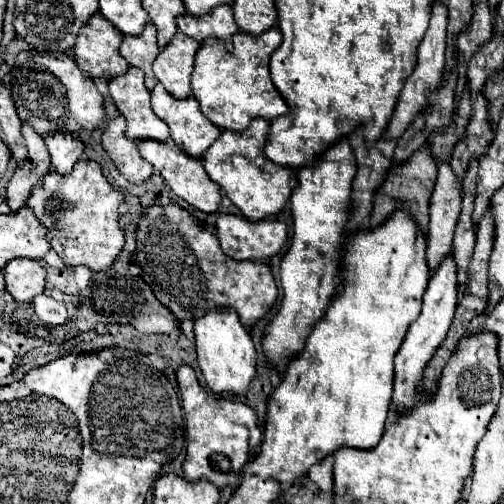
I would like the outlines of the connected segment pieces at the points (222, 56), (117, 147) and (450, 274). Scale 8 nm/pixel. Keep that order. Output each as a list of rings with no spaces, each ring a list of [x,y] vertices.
[[[271,27],[263,35],[239,33],[233,39],[233,51],[227,51],[223,43],[207,39],[201,43],[195,55],[195,69],[191,75],[191,93],[199,101],[203,115],[219,129],[243,131],[257,117],[277,119],[289,111],[289,105],[275,89],[269,75],[269,57],[281,43],[281,31]]]
[[[121,115],[105,127],[103,149],[129,183],[143,183],[151,177],[153,167],[139,155],[137,145],[125,137],[125,119]]]
[[[449,253],[437,267],[437,271],[431,275],[429,287],[423,295],[423,309],[419,317],[411,323],[407,337],[395,357],[395,393],[393,393],[393,403],[391,407],[407,407],[407,403],[415,403],[415,387],[421,387],[421,377],[423,369],[429,363],[431,355],[439,347],[439,343],[447,335],[447,327],[451,325],[451,319],[455,315],[457,307],[457,263],[453,253]]]

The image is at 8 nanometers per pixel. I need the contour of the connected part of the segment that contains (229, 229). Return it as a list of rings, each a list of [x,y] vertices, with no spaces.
[[[219,215],[217,237],[223,247],[223,253],[235,261],[269,261],[281,251],[287,241],[287,225],[277,219],[263,219],[251,223],[241,215]]]

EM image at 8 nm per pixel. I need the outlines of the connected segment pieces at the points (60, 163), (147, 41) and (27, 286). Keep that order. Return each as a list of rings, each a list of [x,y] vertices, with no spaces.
[[[51,135],[45,139],[45,145],[51,155],[53,171],[59,175],[69,175],[85,149],[81,139],[71,135]]]
[[[151,23],[143,29],[141,35],[123,37],[119,53],[131,67],[137,67],[145,73],[147,89],[153,89],[157,85],[157,79],[151,71],[151,65],[153,65],[155,57],[159,55],[159,47],[157,47],[157,31]]]
[[[11,259],[5,273],[5,287],[17,303],[31,303],[35,295],[45,291],[45,269],[33,259]]]

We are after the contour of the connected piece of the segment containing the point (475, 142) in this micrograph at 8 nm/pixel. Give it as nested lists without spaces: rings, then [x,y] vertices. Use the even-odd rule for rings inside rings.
[[[479,93],[473,101],[473,115],[465,129],[465,137],[457,141],[451,155],[451,167],[459,177],[463,177],[469,159],[473,157],[479,159],[479,155],[483,155],[483,151],[487,149],[487,143],[493,139],[489,109],[491,103],[487,103],[487,97]]]

